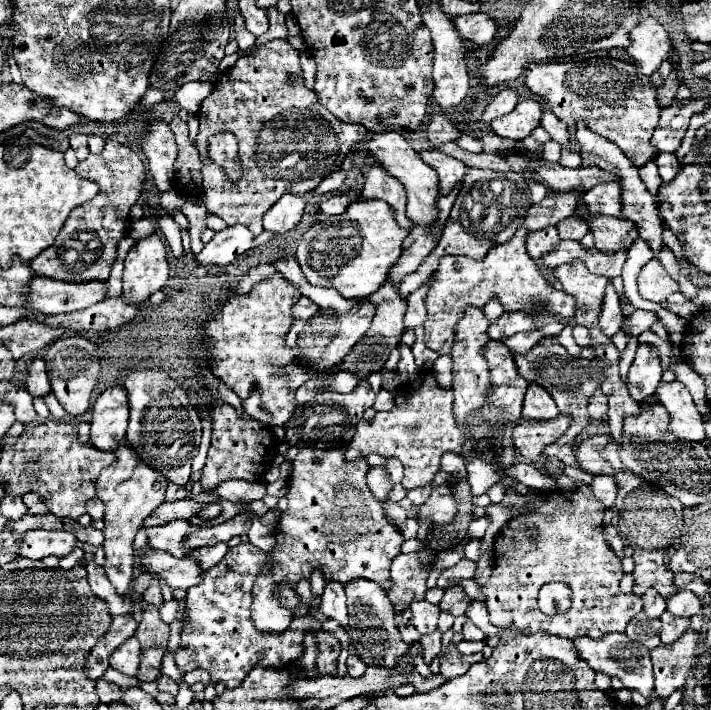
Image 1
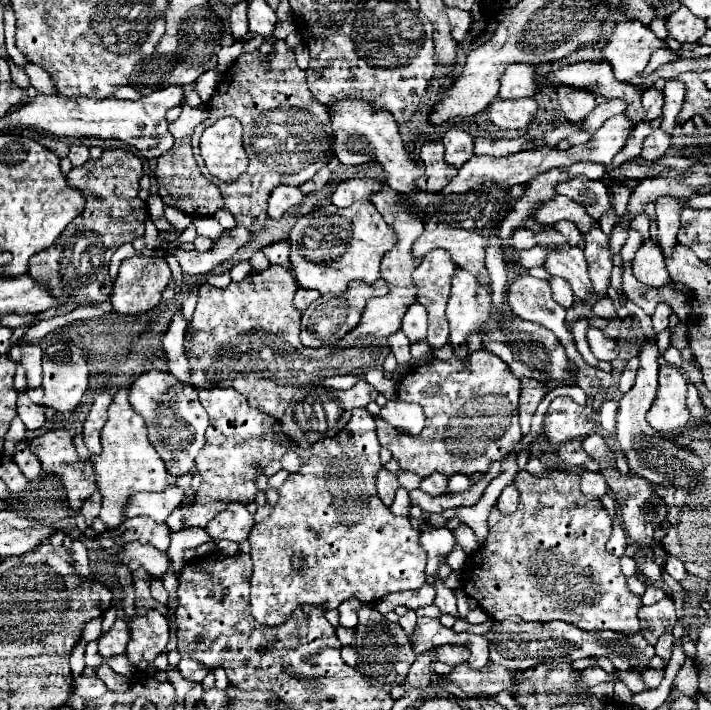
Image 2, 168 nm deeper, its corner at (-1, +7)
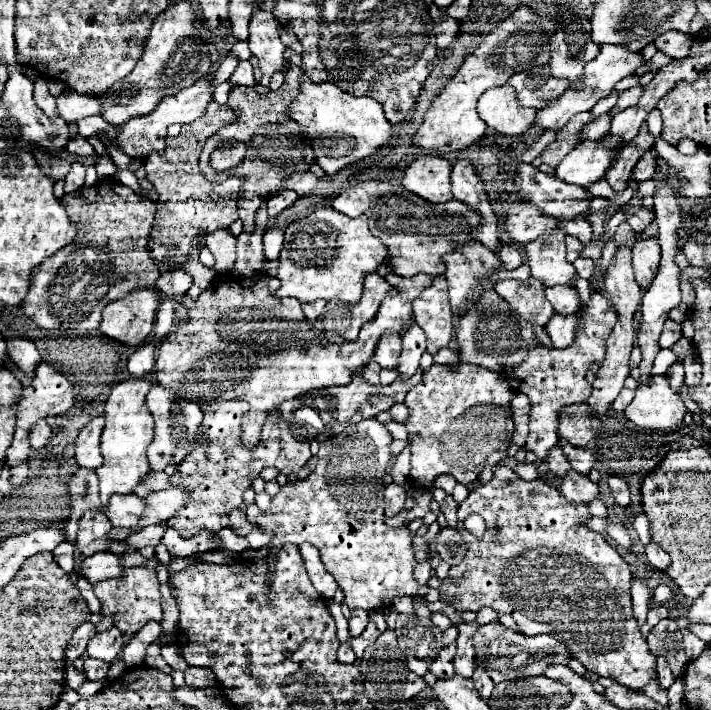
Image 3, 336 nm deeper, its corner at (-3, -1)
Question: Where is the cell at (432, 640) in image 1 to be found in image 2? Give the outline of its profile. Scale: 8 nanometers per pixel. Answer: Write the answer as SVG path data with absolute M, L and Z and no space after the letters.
M430 648L422 652L416 662L410 666L408 678L404 682L406 688L424 688L430 684L430 674L432 674L432 664L436 662L436 648Z

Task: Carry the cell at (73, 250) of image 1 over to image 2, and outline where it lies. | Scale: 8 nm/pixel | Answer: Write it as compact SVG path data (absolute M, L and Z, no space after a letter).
M108 148L100 160L88 160L68 172L70 186L82 188L86 208L76 216L70 226L58 236L58 240L30 258L28 274L34 280L48 282L54 296L64 306L66 302L98 304L112 294L108 264L118 246L132 242L144 234L147 216L146 202L138 198L138 182L144 168L140 158L126 148Z

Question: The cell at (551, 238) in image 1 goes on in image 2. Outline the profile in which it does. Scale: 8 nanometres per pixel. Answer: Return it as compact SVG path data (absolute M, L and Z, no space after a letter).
M518 228L518 230L514 232L510 244L512 244L512 248L516 248L516 250L528 250L528 248L536 246L536 234L538 234L538 232L534 232L534 230L530 230L530 228Z

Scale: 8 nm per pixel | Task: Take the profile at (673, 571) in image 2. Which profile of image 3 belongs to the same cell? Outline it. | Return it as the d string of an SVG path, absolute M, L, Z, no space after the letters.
M650 542L648 546L646 546L646 560L648 560L648 564L652 564L654 568L658 568L658 570L666 570L668 568L668 564L670 564L670 556L656 544L656 542Z

